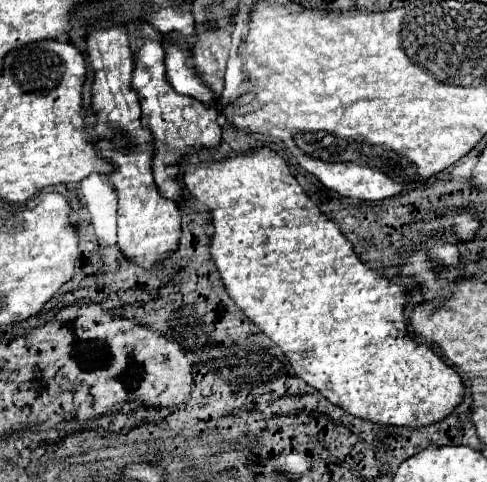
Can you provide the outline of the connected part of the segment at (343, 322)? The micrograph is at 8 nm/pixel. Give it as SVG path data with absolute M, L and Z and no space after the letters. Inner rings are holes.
M262 147L222 163L186 167L184 183L200 203L212 209L214 235L210 253L228 295L282 349L298 377L320 391L332 405L378 425L418 429L446 419L464 401L462 377L430 345L414 341L408 333L404 307L408 305L410 289L390 283L358 259L354 245L310 201L276 151Z

